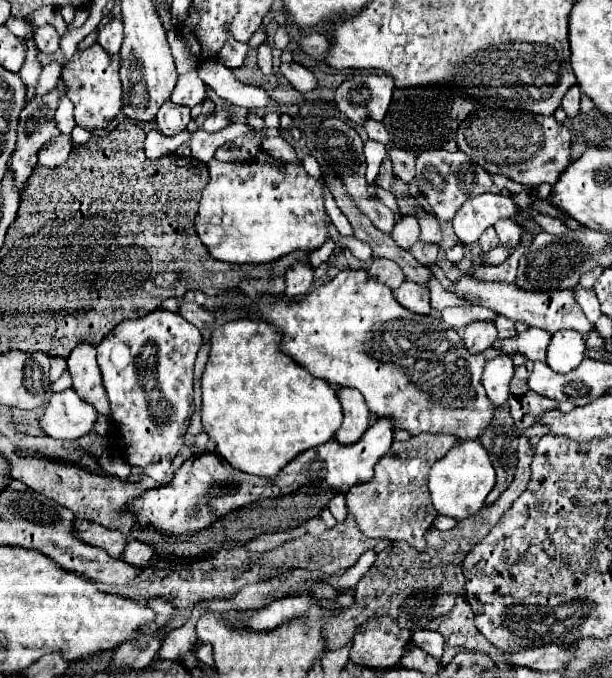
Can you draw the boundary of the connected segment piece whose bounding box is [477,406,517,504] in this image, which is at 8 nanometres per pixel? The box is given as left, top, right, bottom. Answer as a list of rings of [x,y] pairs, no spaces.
[[[497,406],[493,412],[493,424],[485,428],[485,434],[477,438],[487,452],[491,454],[493,468],[497,472],[497,482],[495,488],[487,496],[487,504],[493,504],[499,494],[511,484],[515,466],[517,466],[517,428],[509,416],[507,406]]]

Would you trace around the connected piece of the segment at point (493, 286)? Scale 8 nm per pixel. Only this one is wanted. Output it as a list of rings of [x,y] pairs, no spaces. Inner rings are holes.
[[[471,274],[457,280],[455,292],[473,304],[491,308],[497,314],[507,316],[513,322],[523,322],[527,326],[541,328],[549,334],[555,334],[559,330],[577,330],[581,334],[589,332],[593,324],[583,314],[579,302],[575,300],[575,290],[555,290],[555,292],[525,292],[521,288],[515,288],[515,284],[497,284],[497,282],[479,282]]]

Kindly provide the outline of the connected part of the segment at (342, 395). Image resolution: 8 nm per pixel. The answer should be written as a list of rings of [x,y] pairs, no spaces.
[[[339,388],[337,398],[343,408],[343,424],[335,434],[339,444],[353,444],[369,428],[369,408],[363,396],[353,388]]]

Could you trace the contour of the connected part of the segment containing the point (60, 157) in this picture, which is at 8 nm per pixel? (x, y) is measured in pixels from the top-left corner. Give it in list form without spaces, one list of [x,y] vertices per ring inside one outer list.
[[[59,134],[53,142],[47,142],[39,150],[39,164],[49,166],[49,168],[57,168],[59,164],[63,164],[67,160],[71,150],[73,150],[71,136],[69,134]]]

